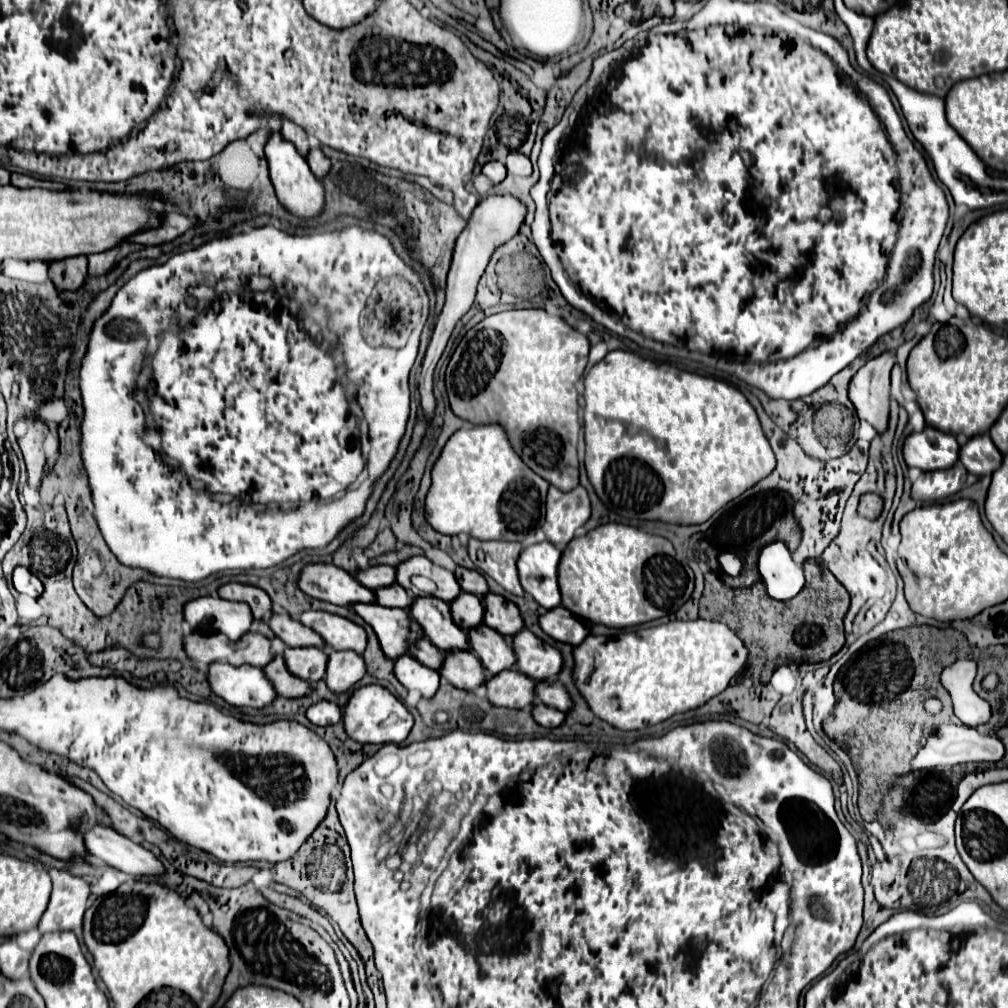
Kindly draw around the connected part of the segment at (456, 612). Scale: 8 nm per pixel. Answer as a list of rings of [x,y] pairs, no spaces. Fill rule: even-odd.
[[[461,592],[461,596],[457,600],[453,600],[451,604],[451,612],[453,612],[453,620],[461,630],[471,630],[483,624],[485,618],[485,606],[477,596],[469,596],[465,592]]]

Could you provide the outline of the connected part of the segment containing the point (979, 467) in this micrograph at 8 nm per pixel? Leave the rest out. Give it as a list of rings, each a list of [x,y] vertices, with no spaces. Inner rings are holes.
[[[981,434],[967,440],[967,444],[959,452],[959,460],[963,462],[967,472],[975,476],[985,476],[993,474],[1001,466],[1003,454],[995,448],[989,434]]]

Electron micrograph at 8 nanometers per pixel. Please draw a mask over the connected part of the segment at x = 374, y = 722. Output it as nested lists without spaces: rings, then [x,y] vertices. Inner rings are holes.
[[[363,686],[349,698],[349,704],[343,710],[343,724],[347,734],[361,744],[401,744],[413,728],[413,716],[405,708],[405,704],[395,698],[387,688]],[[393,714],[397,714],[397,722],[385,724],[385,720],[389,720]]]

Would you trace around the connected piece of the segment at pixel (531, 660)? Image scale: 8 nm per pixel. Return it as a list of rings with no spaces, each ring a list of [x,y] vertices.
[[[529,630],[513,636],[513,650],[517,650],[517,670],[533,680],[551,680],[563,668],[561,652]]]

